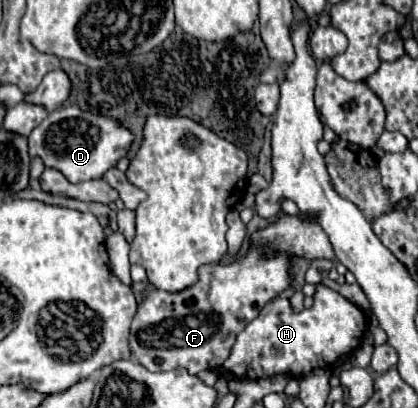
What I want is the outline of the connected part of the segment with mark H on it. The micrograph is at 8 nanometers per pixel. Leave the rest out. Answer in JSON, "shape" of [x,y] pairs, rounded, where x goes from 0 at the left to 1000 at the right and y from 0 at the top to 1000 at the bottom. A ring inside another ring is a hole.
{"shape":[[[758,694],[754,703],[749,752],[725,757],[720,767],[696,767],[696,748],[677,728],[648,733],[624,772],[567,821],[557,865],[533,900],[577,929],[624,929],[663,914],[725,924],[754,900],[792,900],[816,870],[844,865],[864,841],[864,821],[878,811],[873,772],[811,713],[787,708],[773,694]]]}

